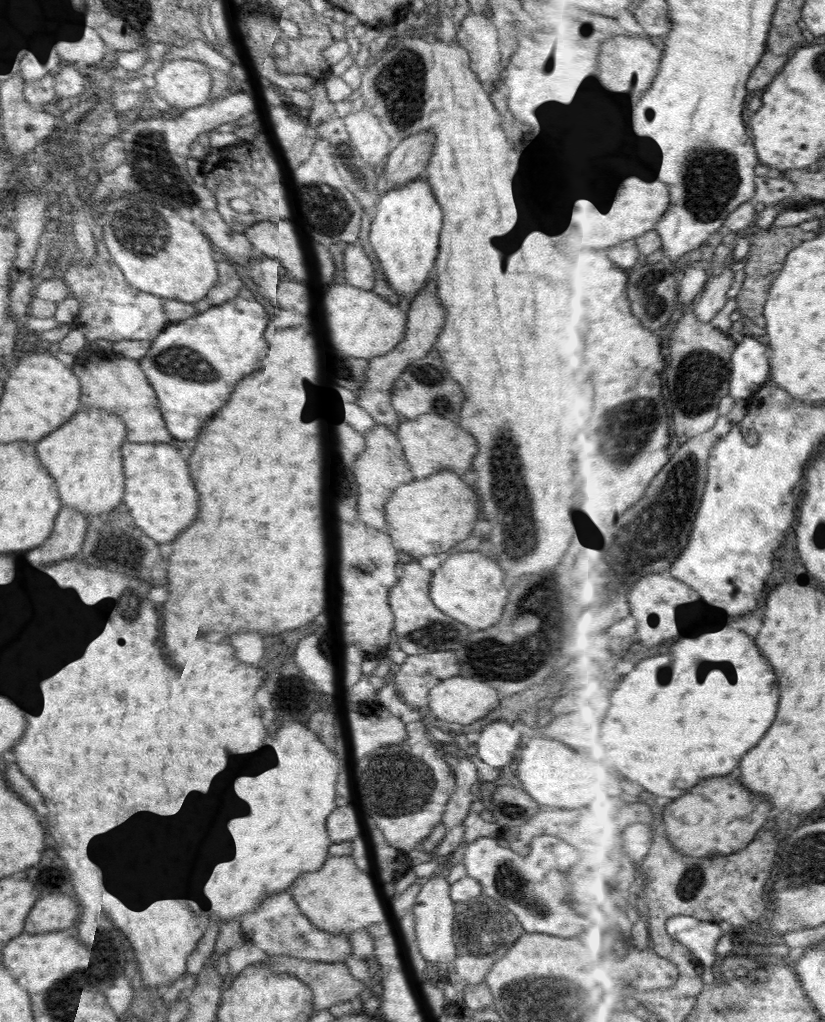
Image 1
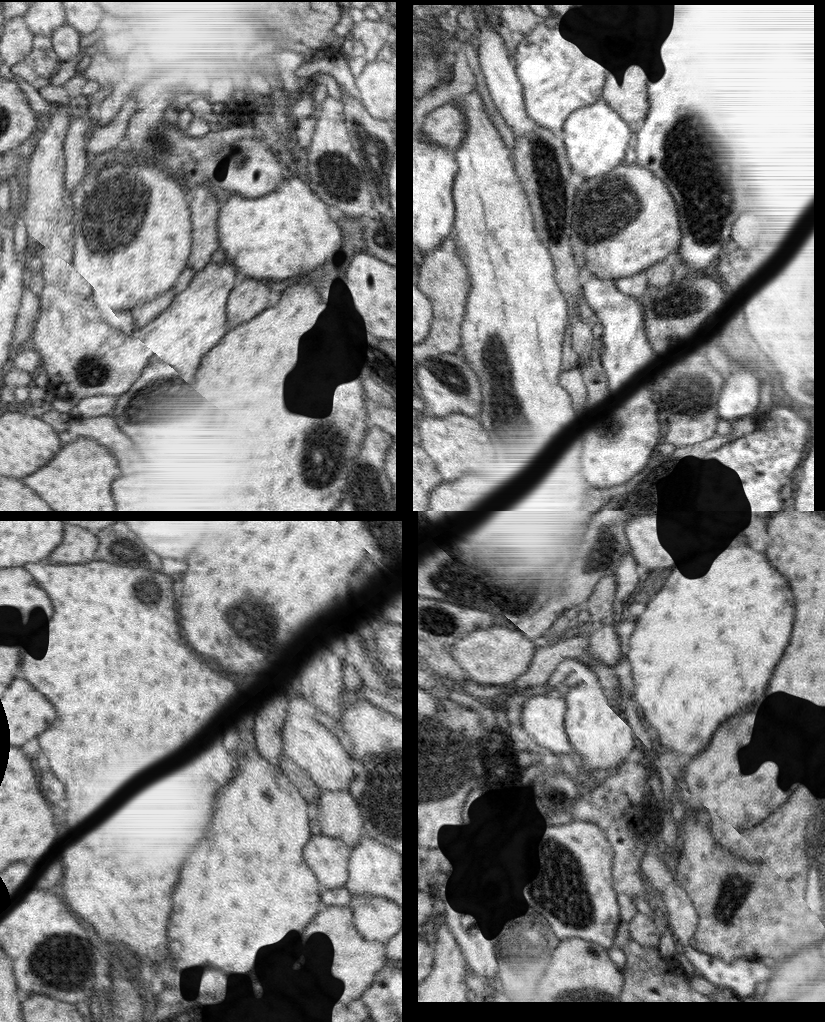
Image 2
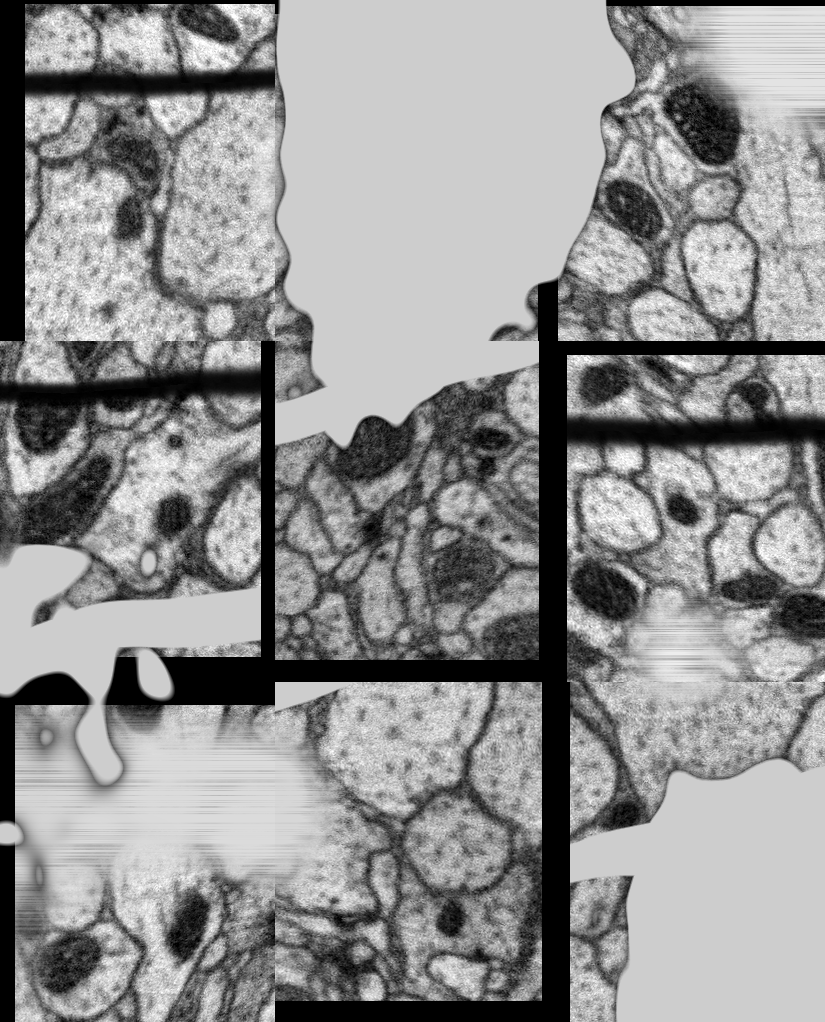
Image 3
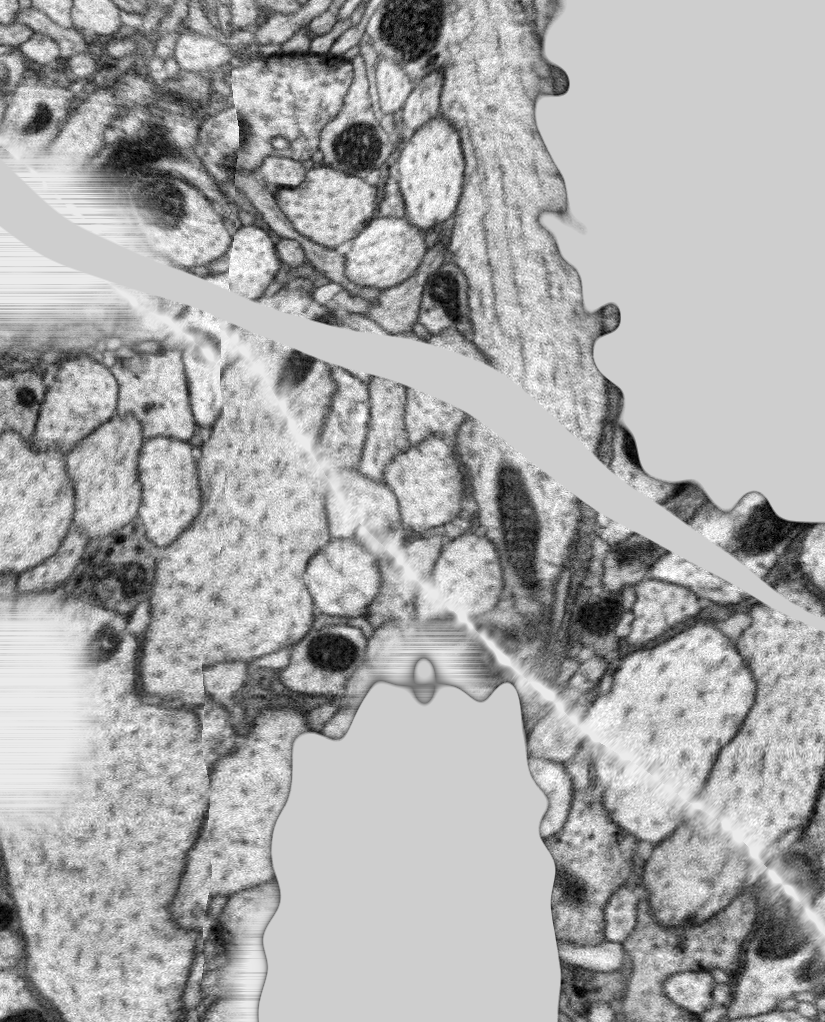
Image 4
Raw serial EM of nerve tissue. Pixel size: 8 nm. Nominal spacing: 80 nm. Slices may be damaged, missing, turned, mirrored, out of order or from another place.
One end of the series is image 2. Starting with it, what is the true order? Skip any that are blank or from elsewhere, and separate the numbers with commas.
2, 1, 3, 4

